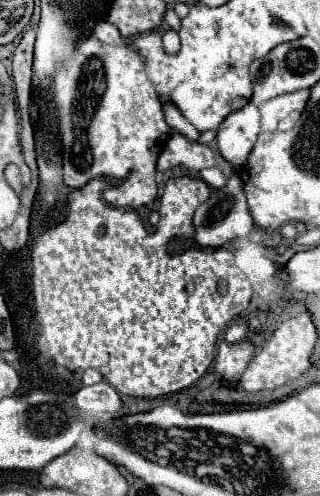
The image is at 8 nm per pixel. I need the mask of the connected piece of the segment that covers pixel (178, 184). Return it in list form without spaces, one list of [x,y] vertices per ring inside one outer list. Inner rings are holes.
[[[177,177],[177,179],[169,179],[167,185],[165,185],[165,191],[163,191],[163,201],[161,201],[161,207],[159,207],[159,213],[161,213],[161,221],[156,225],[156,231],[151,235],[145,231],[139,215],[135,211],[129,211],[129,209],[117,209],[117,207],[111,207],[109,203],[105,203],[101,199],[101,192],[103,190],[103,181],[101,179],[92,179],[85,187],[81,189],[73,189],[69,193],[69,215],[67,219],[53,227],[53,229],[47,229],[41,237],[35,242],[33,247],[33,255],[31,255],[31,261],[33,261],[33,311],[35,320],[39,326],[37,335],[37,347],[39,354],[37,357],[37,364],[41,368],[44,379],[47,380],[47,373],[61,373],[60,368],[56,369],[50,362],[51,358],[55,359],[59,365],[71,369],[71,371],[77,371],[77,369],[97,369],[121,395],[131,395],[131,397],[149,397],[147,401],[139,401],[139,399],[123,398],[123,407],[116,413],[116,418],[124,415],[136,414],[141,411],[148,411],[151,409],[151,401],[155,397],[163,397],[163,395],[169,395],[169,393],[177,393],[181,389],[187,389],[191,387],[205,371],[207,367],[211,365],[213,357],[215,357],[215,345],[217,345],[217,337],[219,333],[227,327],[227,323],[241,315],[249,301],[251,301],[251,289],[247,285],[245,289],[245,283],[239,283],[239,277],[241,273],[237,269],[243,269],[240,264],[237,263],[237,255],[235,252],[229,251],[229,249],[211,248],[209,254],[205,251],[199,251],[199,249],[187,250],[178,256],[169,256],[167,253],[167,243],[174,237],[181,238],[193,238],[194,229],[192,224],[193,215],[195,210],[203,201],[209,199],[209,185],[201,179],[191,179],[191,177]]]

